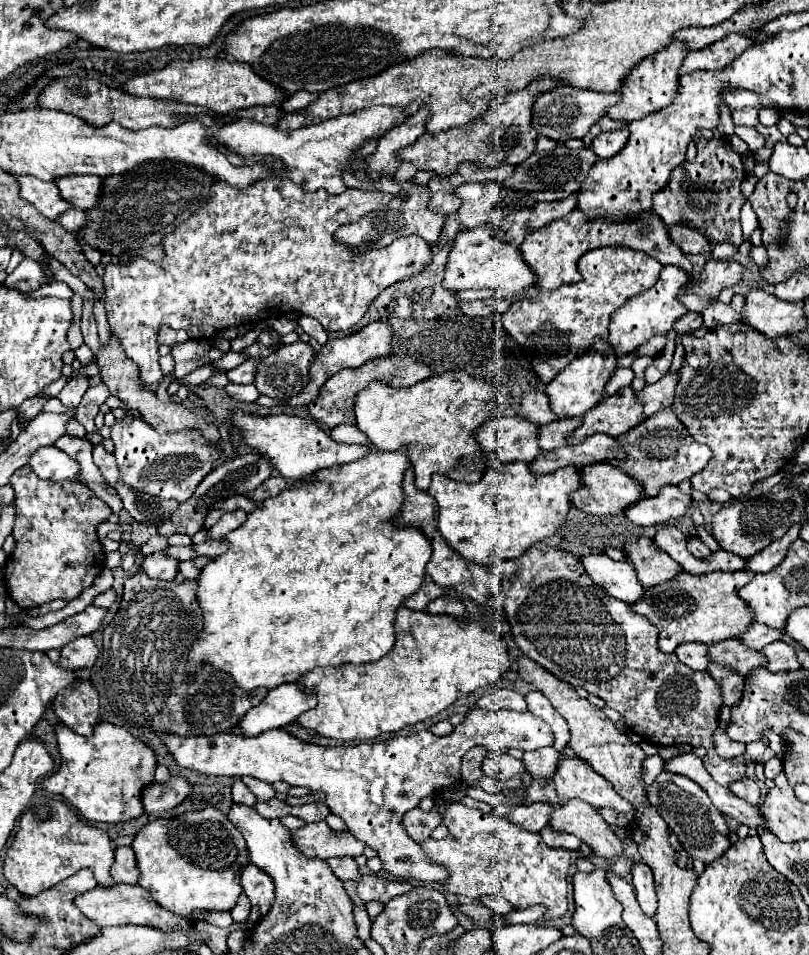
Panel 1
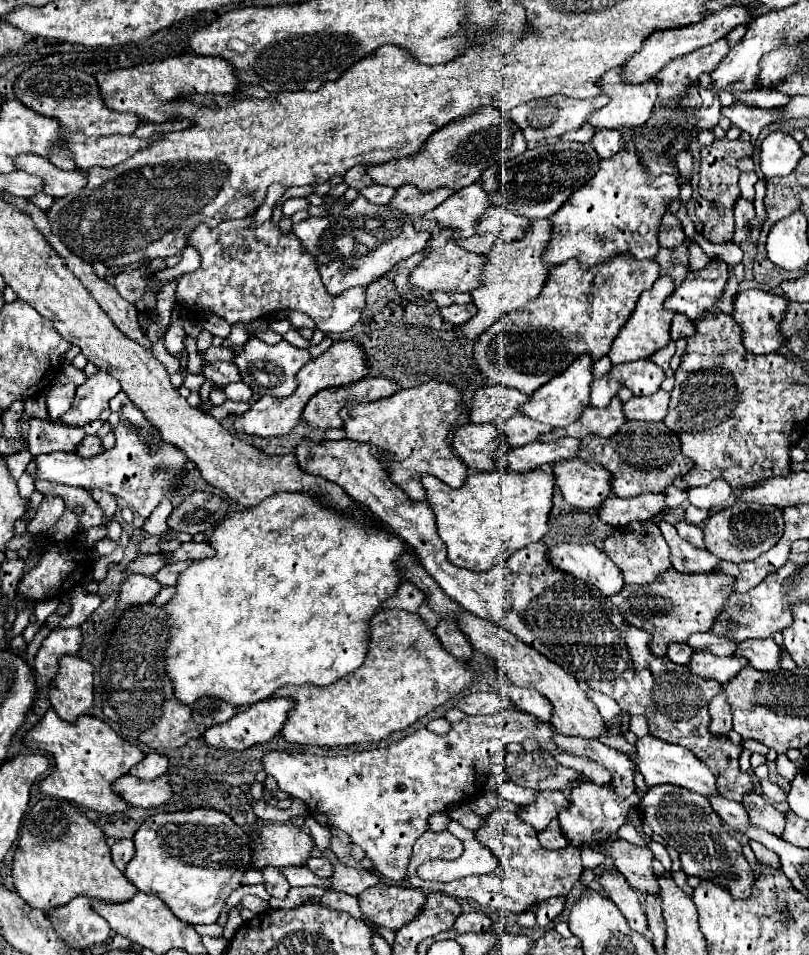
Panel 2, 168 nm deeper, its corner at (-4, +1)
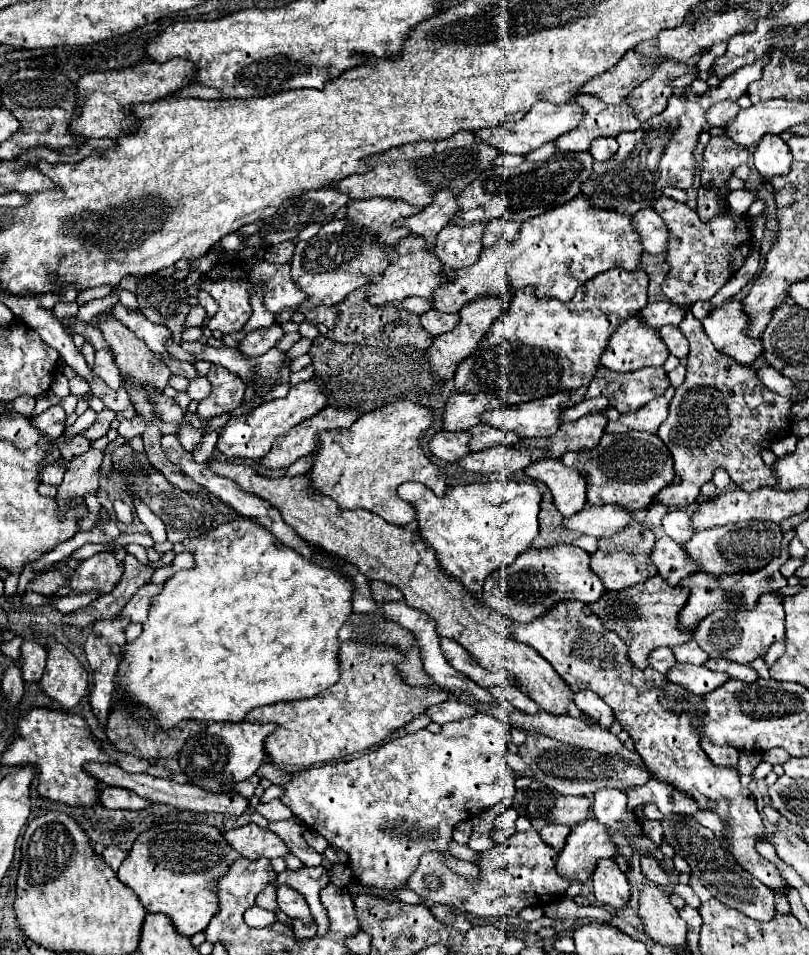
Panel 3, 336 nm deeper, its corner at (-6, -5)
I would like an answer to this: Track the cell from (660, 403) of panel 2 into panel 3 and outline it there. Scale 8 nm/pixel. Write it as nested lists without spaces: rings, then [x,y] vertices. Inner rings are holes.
[[[659,397],[653,399],[651,403],[647,403],[645,407],[641,407],[639,411],[621,415],[617,421],[607,423],[605,431],[607,433],[625,433],[625,431],[649,431],[649,433],[657,433],[659,425],[667,419],[667,399]]]

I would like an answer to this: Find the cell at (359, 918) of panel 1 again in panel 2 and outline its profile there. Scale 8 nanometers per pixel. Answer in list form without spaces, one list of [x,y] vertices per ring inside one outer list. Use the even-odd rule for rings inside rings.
[[[307,865],[287,866],[282,870],[292,887],[318,886],[329,890],[330,878],[321,878],[315,875]]]

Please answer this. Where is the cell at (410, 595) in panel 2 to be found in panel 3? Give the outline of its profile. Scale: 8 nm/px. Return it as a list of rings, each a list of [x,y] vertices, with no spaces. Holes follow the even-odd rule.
[[[371,581],[369,583],[371,587],[371,593],[373,593],[373,599],[377,603],[389,603],[389,601],[401,601],[403,599],[403,593],[393,587],[393,585],[387,585],[383,581]]]

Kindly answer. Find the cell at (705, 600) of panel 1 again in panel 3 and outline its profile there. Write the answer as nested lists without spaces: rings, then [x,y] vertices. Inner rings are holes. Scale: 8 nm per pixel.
[[[659,575],[647,579],[645,583],[639,583],[635,587],[629,587],[629,589],[621,589],[621,591],[607,591],[599,601],[591,603],[591,609],[593,613],[599,615],[599,619],[603,621],[603,625],[611,631],[615,631],[627,645],[629,645],[629,659],[633,661],[633,665],[637,669],[647,669],[647,659],[651,655],[653,649],[657,647],[677,647],[677,645],[683,645],[687,641],[693,639],[693,633],[695,629],[683,629],[679,627],[679,611],[687,605],[687,587],[671,587],[667,585],[667,581],[659,579]]]

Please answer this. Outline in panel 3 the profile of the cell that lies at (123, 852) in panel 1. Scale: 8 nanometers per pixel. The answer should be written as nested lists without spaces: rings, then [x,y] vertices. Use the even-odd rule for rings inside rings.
[[[107,847],[107,849],[103,851],[103,859],[105,859],[105,863],[107,863],[113,871],[117,871],[117,869],[121,867],[121,863],[125,861],[125,857],[127,857],[127,851],[123,851],[123,849],[119,849],[119,847]]]

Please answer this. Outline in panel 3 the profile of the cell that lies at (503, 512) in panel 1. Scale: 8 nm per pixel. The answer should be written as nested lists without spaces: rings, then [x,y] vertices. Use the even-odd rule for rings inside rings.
[[[487,481],[487,483],[471,483],[457,485],[447,489],[445,497],[437,497],[423,483],[403,483],[397,487],[401,499],[413,503],[417,507],[417,523],[423,533],[423,539],[435,549],[439,565],[453,577],[457,577],[463,587],[471,593],[483,591],[483,581],[489,573],[499,567],[511,565],[517,555],[527,551],[533,539],[539,535],[539,509],[541,509],[541,493],[531,481]]]

